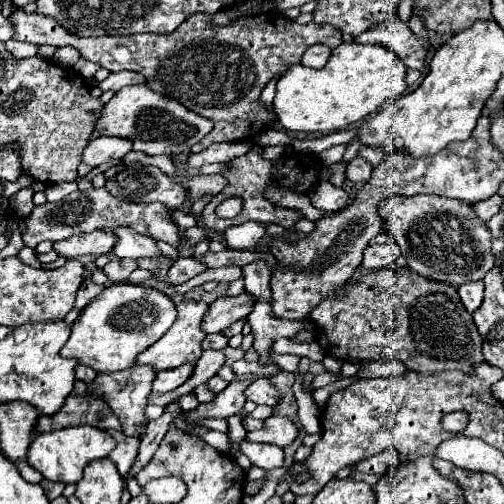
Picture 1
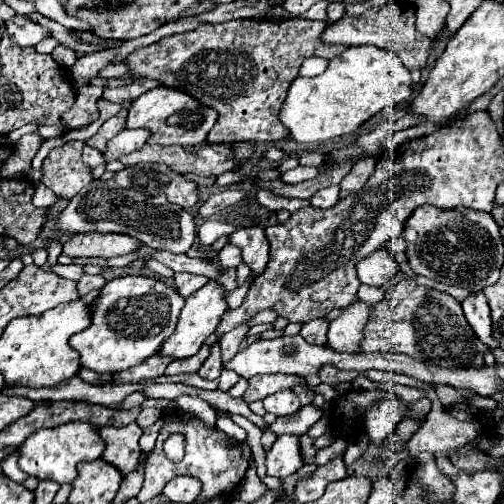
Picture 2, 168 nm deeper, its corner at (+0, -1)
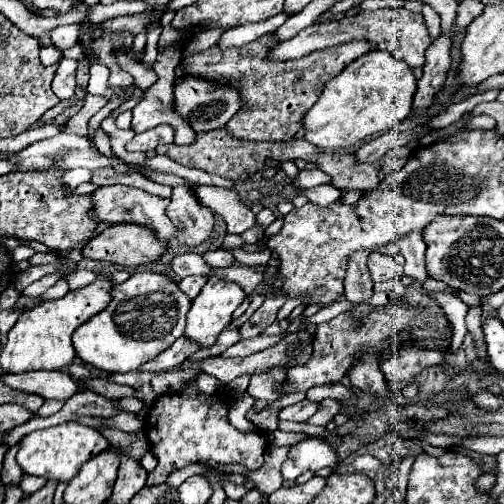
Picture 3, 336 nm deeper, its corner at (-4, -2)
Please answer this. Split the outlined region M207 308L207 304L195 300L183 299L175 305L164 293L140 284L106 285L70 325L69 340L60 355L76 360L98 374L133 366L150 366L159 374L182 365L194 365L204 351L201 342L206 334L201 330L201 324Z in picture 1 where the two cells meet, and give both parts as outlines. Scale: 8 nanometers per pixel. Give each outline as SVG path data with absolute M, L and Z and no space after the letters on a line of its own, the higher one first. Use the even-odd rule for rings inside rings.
M128 282L106 285L70 325L69 340L60 355L64 359L76 360L98 374L126 370L135 366L139 353L167 333L176 318L176 305L172 299L154 288Z
M183 299L176 305L177 318L173 325L163 337L137 355L135 366L150 366L156 374L159 374L168 369L178 369L182 365L197 364L204 351L201 342L205 339L206 334L201 330L201 324L207 308L208 305L202 301Z

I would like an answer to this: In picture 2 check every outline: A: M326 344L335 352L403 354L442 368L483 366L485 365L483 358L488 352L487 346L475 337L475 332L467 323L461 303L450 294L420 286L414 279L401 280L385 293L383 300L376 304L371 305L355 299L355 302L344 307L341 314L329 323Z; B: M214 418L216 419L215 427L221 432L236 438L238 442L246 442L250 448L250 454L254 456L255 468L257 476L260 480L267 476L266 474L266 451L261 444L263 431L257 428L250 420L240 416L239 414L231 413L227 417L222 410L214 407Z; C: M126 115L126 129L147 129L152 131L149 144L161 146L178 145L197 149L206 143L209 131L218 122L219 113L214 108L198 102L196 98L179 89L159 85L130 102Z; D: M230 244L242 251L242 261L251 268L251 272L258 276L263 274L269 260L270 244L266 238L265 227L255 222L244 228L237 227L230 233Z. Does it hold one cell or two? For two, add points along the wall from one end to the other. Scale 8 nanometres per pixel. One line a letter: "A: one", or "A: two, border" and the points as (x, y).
A: two, border (372, 305), (368, 320), (362, 329), (363, 336), (359, 344), (362, 351)
B: two, border (229, 417), (245, 432), (246, 441)
C: one
D: one

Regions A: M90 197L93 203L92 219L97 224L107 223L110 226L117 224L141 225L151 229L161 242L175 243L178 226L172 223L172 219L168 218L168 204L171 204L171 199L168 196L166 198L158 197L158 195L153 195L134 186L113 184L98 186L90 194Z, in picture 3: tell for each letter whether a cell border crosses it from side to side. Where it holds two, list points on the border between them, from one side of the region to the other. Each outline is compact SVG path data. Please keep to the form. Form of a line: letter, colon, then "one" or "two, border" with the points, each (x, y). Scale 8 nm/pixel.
A: one

